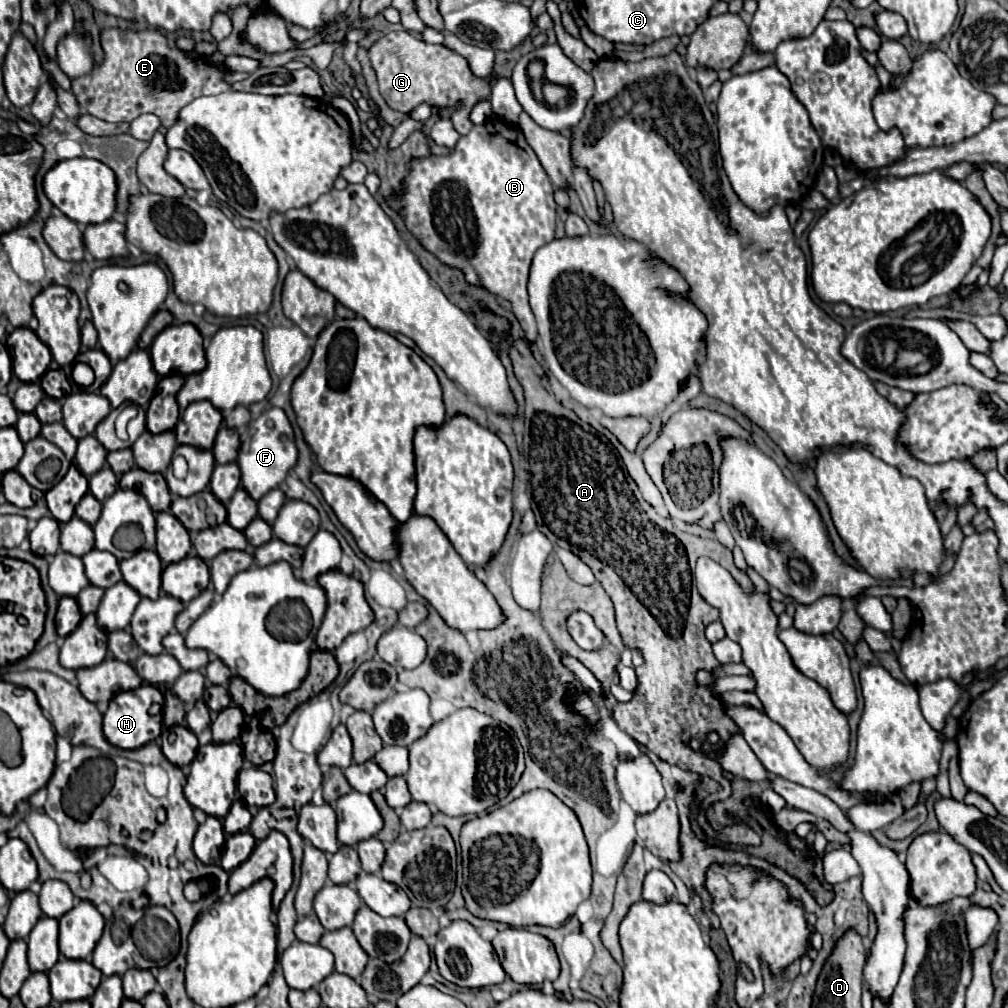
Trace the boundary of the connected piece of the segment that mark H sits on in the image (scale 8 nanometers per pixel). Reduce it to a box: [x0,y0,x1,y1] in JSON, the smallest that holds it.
[103,684,163,750]

